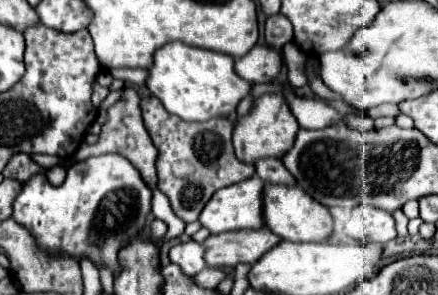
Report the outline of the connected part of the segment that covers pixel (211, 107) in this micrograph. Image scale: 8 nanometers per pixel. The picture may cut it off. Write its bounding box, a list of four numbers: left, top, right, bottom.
[147,41,251,121]

